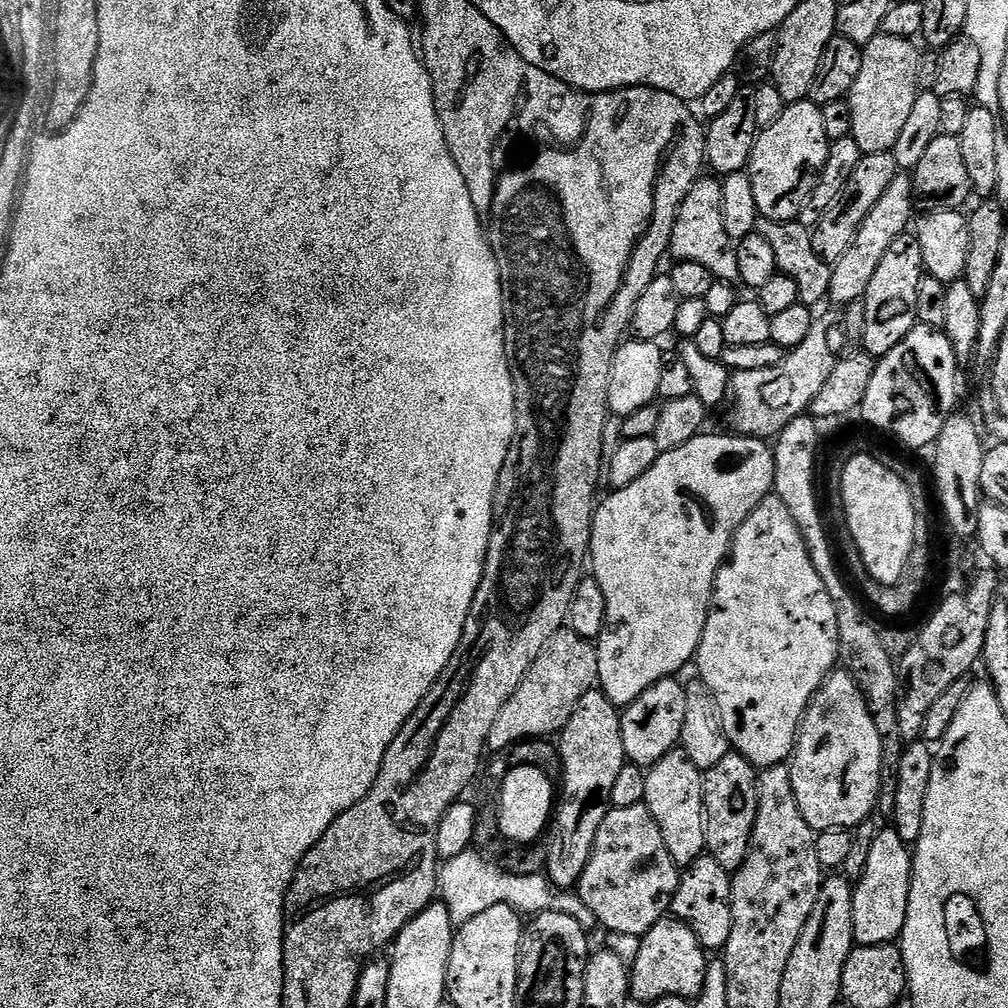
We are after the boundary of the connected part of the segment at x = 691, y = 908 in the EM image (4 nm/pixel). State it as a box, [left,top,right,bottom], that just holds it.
[671,855,732,950]

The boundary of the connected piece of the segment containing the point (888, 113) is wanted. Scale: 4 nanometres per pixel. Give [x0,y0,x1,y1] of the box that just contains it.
[846,34,922,156]

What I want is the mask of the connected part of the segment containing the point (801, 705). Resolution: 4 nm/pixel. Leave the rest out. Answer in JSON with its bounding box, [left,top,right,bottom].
[694,494,839,770]

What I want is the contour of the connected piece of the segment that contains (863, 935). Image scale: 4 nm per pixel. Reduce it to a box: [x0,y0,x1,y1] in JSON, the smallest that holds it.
[852,827,913,945]

